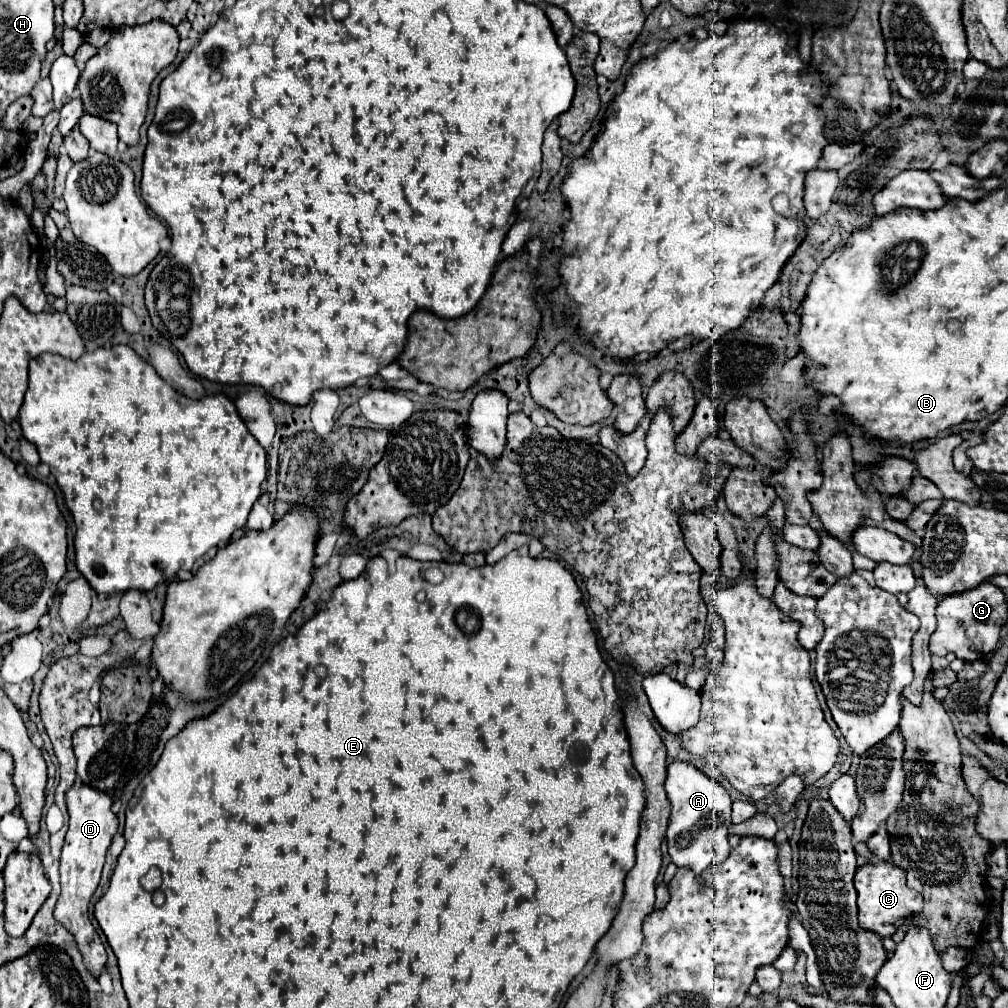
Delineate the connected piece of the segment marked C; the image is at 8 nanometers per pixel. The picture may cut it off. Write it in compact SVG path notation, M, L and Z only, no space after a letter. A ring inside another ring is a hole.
M870 861L862 865L854 875L854 887L858 891L858 919L862 929L870 929L880 937L892 935L894 925L906 915L922 911L922 893L906 885L906 873L902 867L896 867L890 861Z

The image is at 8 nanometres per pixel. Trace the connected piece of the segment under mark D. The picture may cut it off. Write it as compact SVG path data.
M76 783L66 791L66 805L68 805L68 833L66 841L60 853L60 885L62 895L58 899L58 905L54 909L54 917L66 925L76 937L78 949L84 955L86 967L92 971L92 975L100 975L104 963L106 963L106 949L100 941L100 935L96 927L90 921L88 905L92 899L92 893L96 891L100 883L100 873L104 865L106 851L112 843L114 833L118 831L118 817L112 813L112 797L106 791L94 789L86 783Z

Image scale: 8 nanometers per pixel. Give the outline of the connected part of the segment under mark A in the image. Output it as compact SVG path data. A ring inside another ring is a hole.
M672 761L668 765L666 793L672 803L670 825L666 831L668 853L676 867L690 867L694 873L702 873L710 865L726 861L730 855L728 831L730 831L730 807L732 799L728 791L714 783L702 769L688 761Z

